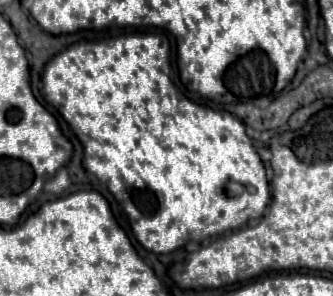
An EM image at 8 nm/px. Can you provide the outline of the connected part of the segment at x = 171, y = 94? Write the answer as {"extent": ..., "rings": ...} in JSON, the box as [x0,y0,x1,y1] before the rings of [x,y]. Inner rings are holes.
{"extent":[42,34,272,254],"rings":[[[134,34],[134,36],[110,38],[106,42],[78,42],[78,44],[70,46],[68,50],[60,52],[58,56],[54,56],[46,64],[46,70],[42,74],[46,100],[64,116],[64,120],[70,124],[74,134],[84,144],[84,168],[108,184],[108,190],[114,194],[114,198],[120,202],[126,216],[130,218],[132,232],[134,232],[136,240],[146,250],[158,252],[158,254],[168,254],[168,252],[182,248],[186,242],[200,242],[200,240],[224,234],[226,230],[240,228],[248,220],[260,218],[264,214],[270,198],[272,198],[266,168],[264,168],[264,164],[262,164],[262,160],[260,160],[260,156],[252,144],[252,138],[246,134],[244,122],[226,110],[218,112],[218,110],[206,108],[202,104],[196,104],[190,98],[182,100],[182,94],[180,94],[180,108],[178,108],[178,88],[170,80],[170,70],[172,68],[170,68],[170,42],[168,42],[168,38],[160,36],[160,34]]]}

